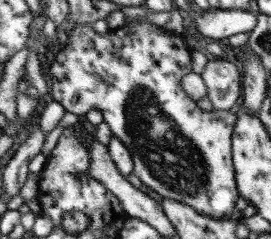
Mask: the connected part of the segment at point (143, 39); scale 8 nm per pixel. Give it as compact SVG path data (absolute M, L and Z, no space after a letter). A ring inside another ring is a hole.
M125 21L123 26L111 30L107 35L99 35L93 30L93 24L76 24L67 35L67 45L61 50L57 50L53 55L50 64L50 79L52 93L50 99L63 104L63 106L76 115L86 115L89 111L97 109L104 114L104 122L110 127L112 134L119 137L123 144L126 144L134 158L134 173L144 182L146 190L156 197L172 198L179 200L183 204L192 206L199 214L223 219L237 215L235 206L239 200L238 181L236 168L234 165L234 132L238 126L237 110L203 110L198 101L193 100L183 88L182 80L187 74L193 72L191 66L191 52L189 44L185 43L183 35L171 33L167 29L154 26L149 21Z

